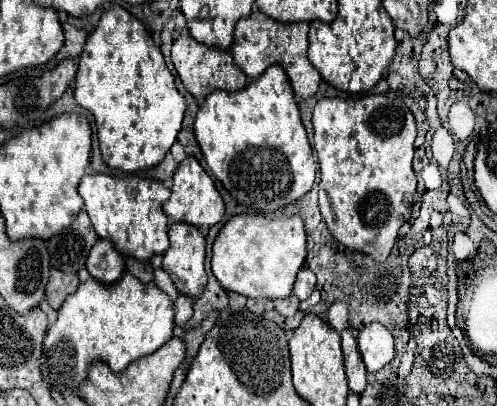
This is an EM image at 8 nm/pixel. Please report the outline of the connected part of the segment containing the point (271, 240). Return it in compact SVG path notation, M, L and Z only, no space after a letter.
M236 214L218 232L212 246L212 272L228 292L250 298L288 298L296 274L306 262L308 242L300 216Z

